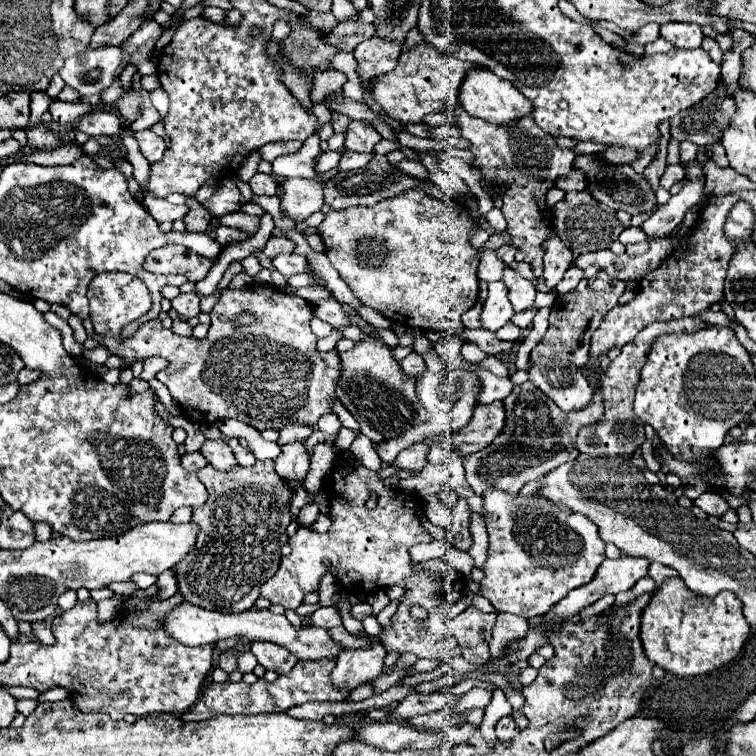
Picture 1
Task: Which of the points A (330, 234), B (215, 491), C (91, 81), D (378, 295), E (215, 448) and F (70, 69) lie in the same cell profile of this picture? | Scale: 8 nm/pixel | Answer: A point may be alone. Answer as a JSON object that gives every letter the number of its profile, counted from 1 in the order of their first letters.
{"A":1,"B":2,"C":3,"D":1,"E":4,"F":3}

